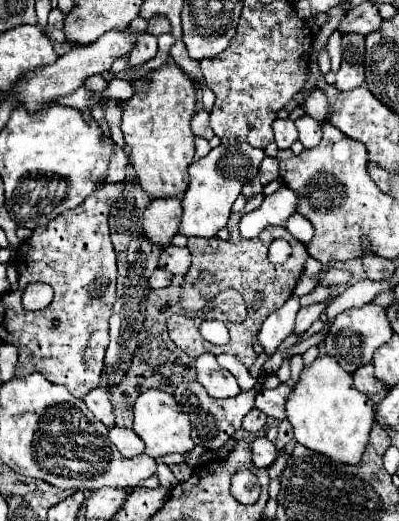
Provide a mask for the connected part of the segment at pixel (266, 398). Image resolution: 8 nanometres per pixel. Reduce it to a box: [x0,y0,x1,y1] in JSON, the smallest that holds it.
[255,385,291,421]

